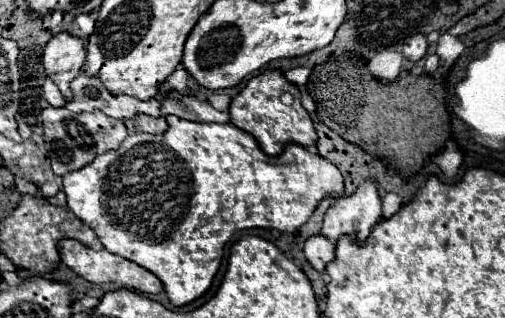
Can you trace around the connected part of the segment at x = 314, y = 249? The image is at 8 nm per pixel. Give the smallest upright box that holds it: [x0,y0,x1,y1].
[304,233,334,271]

